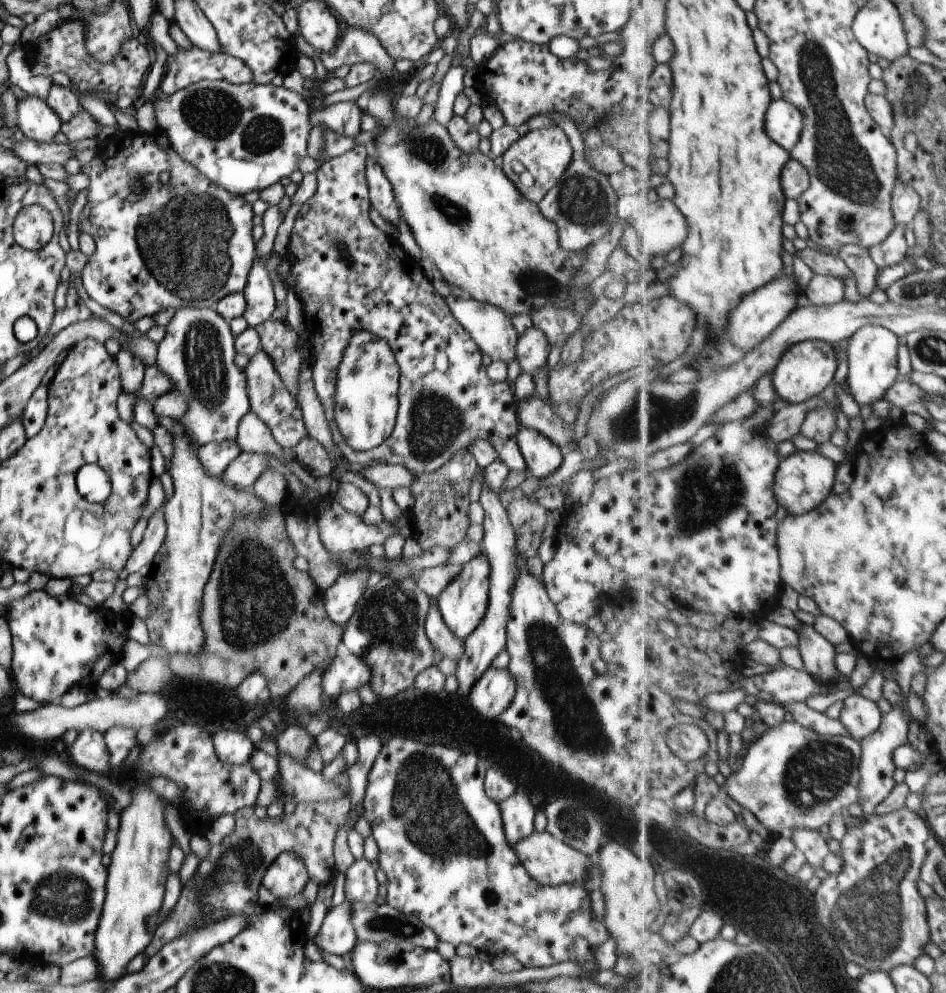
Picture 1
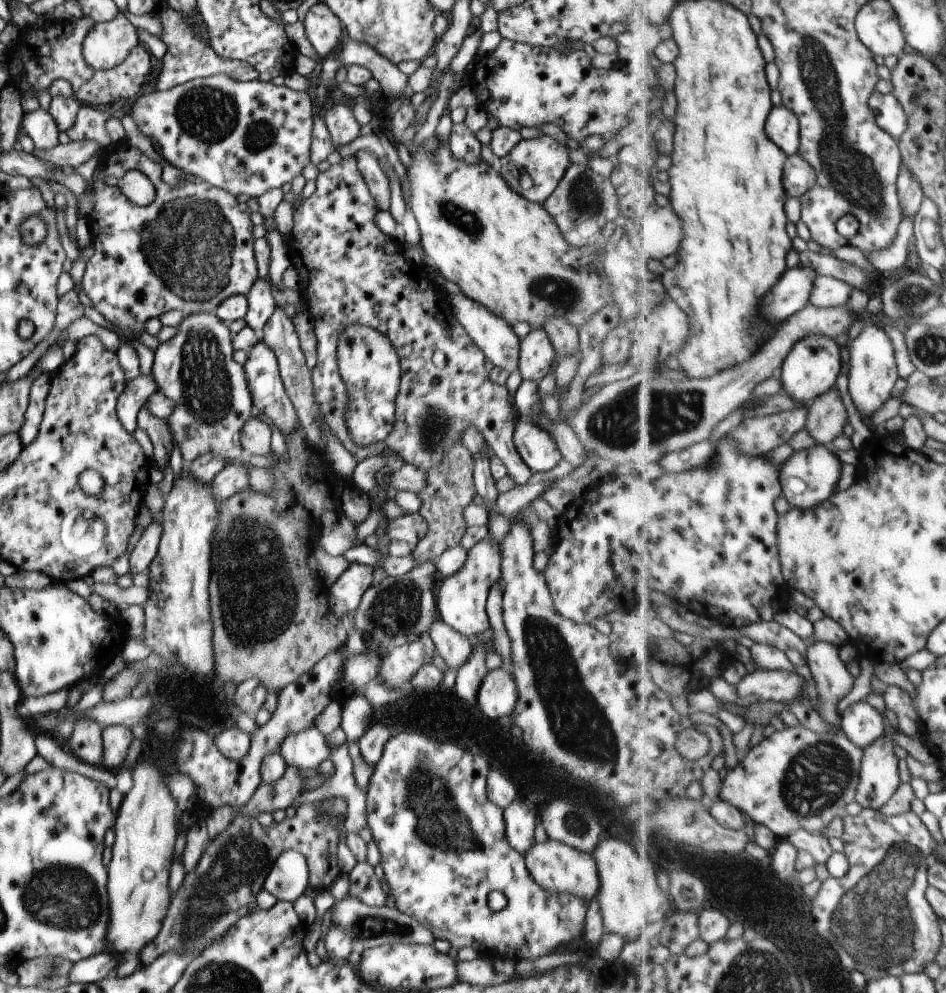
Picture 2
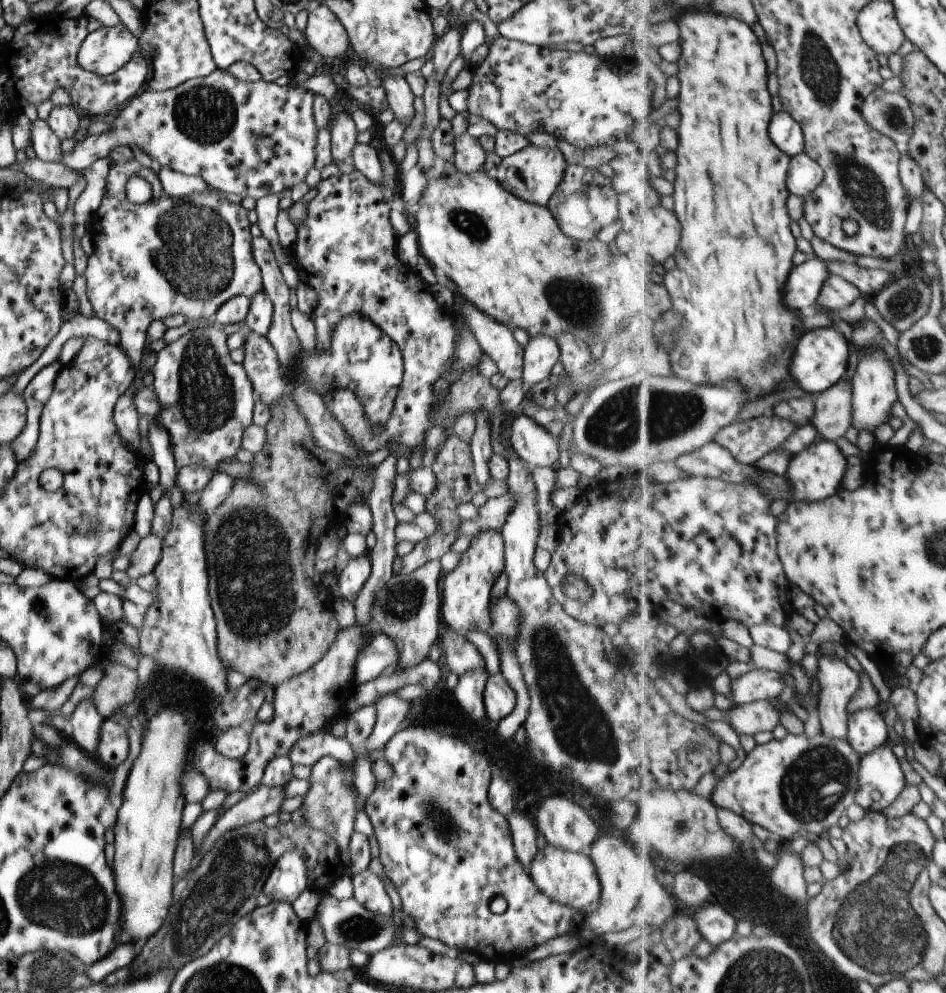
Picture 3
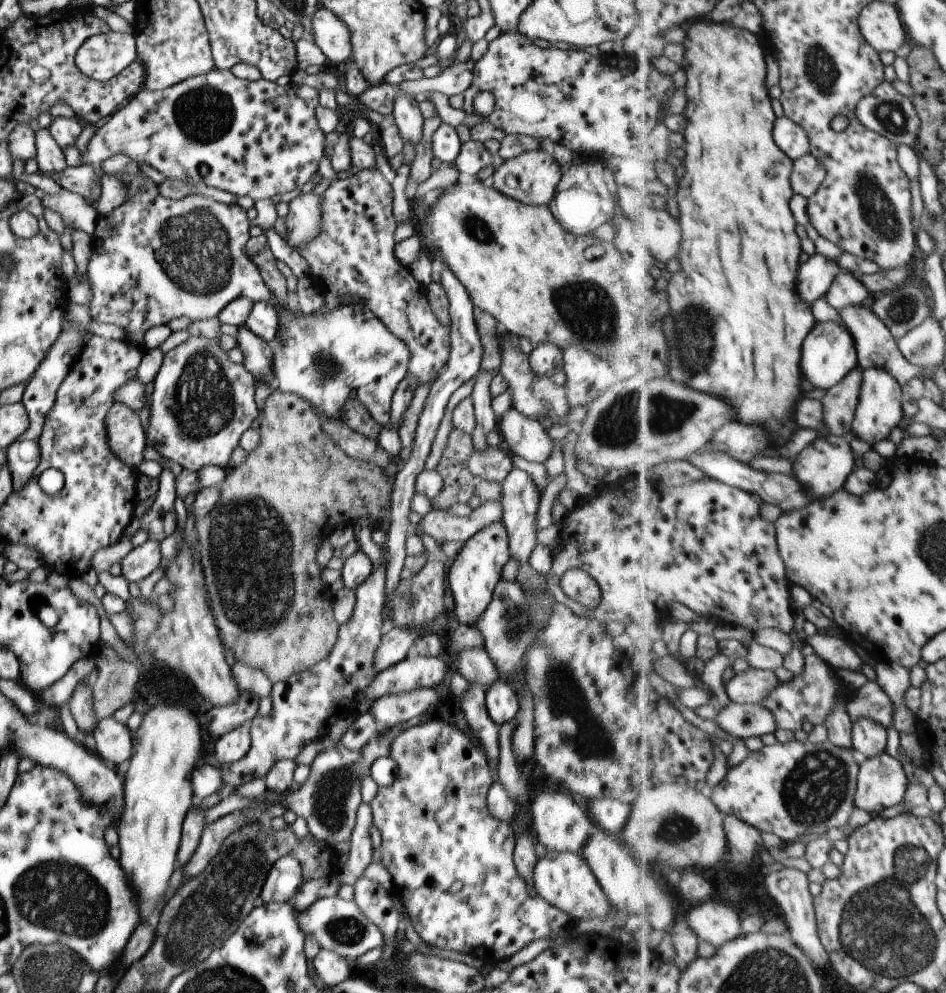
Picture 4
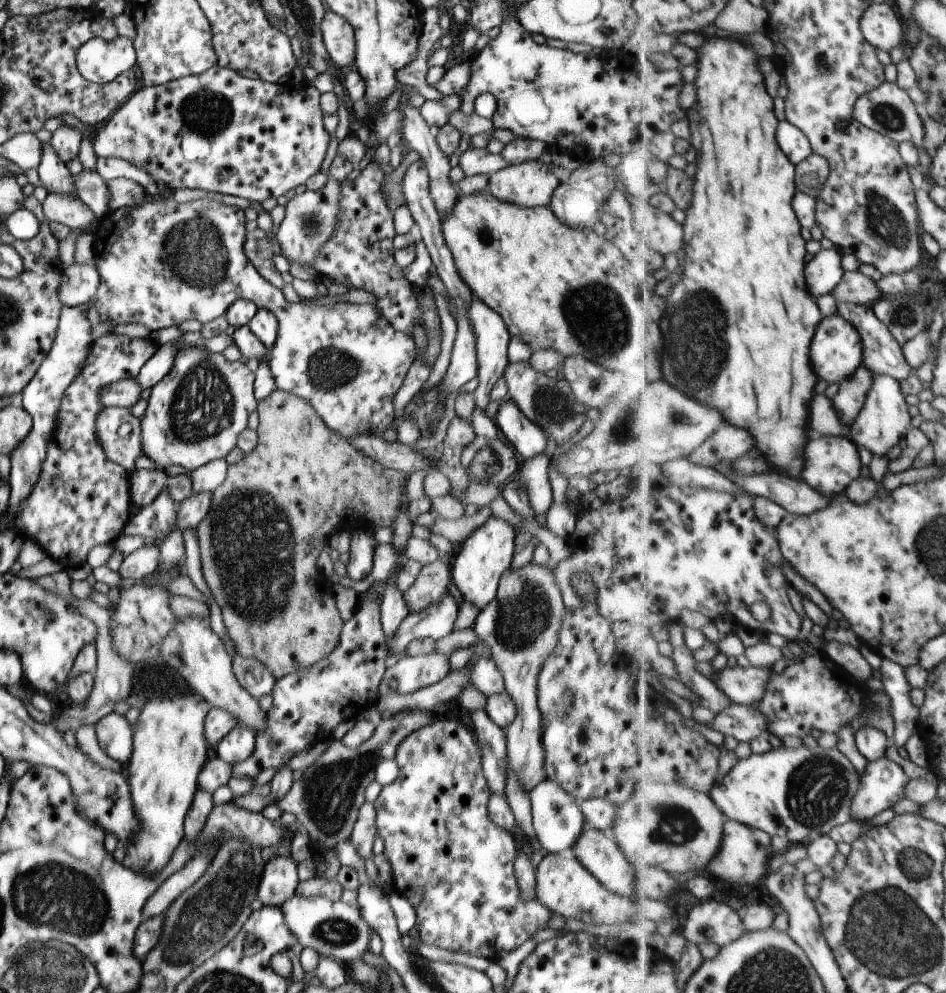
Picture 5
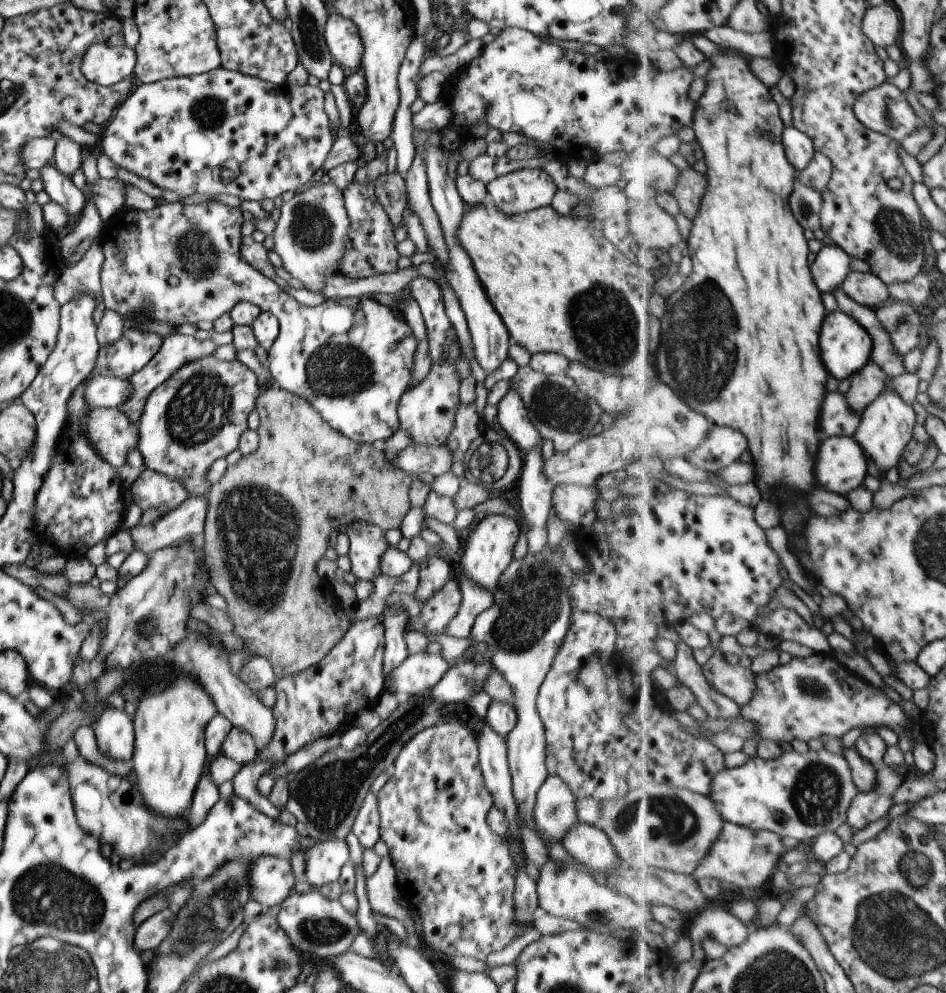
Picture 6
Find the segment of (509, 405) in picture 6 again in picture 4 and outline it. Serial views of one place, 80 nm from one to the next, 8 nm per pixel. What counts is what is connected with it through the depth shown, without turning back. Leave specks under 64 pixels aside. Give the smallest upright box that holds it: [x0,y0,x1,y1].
[496,407,553,464]

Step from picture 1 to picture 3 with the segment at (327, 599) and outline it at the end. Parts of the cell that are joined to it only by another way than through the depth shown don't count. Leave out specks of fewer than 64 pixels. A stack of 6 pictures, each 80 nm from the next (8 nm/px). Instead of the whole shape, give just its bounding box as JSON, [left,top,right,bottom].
[333,554,369,604]

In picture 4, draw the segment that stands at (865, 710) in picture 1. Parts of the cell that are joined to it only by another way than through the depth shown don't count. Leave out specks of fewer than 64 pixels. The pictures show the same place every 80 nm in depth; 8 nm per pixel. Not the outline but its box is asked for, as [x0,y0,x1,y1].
[852,719,887,758]

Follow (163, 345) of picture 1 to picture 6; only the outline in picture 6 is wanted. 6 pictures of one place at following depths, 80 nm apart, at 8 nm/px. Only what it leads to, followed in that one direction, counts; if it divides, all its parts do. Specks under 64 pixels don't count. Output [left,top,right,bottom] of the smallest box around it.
[136,356,260,497]

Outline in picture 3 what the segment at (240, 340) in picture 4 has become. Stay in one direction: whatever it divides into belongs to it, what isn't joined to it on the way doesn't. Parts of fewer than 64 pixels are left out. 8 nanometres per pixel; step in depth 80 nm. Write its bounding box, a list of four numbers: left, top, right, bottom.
[241,329,287,408]

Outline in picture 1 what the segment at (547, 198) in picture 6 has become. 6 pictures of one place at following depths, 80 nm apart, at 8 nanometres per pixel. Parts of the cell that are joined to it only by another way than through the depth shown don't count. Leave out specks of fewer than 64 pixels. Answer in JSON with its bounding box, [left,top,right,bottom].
[501,124,574,205]

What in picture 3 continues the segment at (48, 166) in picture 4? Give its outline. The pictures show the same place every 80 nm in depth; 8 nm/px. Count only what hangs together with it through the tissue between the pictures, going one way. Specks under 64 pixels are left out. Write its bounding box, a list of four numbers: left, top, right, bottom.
[30,118,62,163]

